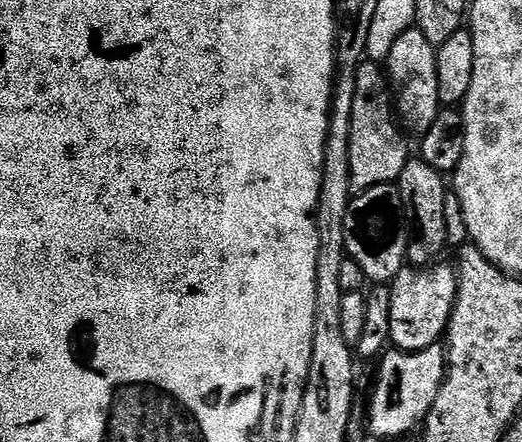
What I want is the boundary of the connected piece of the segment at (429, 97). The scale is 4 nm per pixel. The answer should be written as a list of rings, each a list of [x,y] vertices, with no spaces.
[[[416,29],[401,33],[393,45],[389,57],[385,60],[385,70],[393,92],[393,107],[408,132],[416,131],[421,137],[437,121],[437,113],[441,110],[437,93],[437,48],[429,43],[425,34]]]

